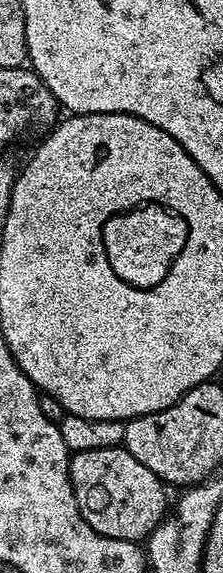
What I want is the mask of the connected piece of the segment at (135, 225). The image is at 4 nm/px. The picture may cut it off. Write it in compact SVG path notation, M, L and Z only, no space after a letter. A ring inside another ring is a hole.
M179 213L171 215L111 215L103 226L105 253L113 273L134 287L155 287L166 277L177 253L187 240L187 222Z

